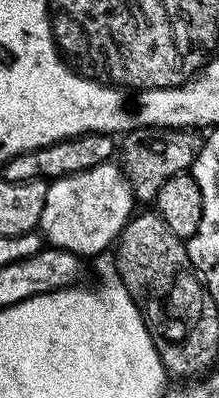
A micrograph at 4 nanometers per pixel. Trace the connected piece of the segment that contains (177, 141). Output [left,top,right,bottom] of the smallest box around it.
[120,128,203,203]

